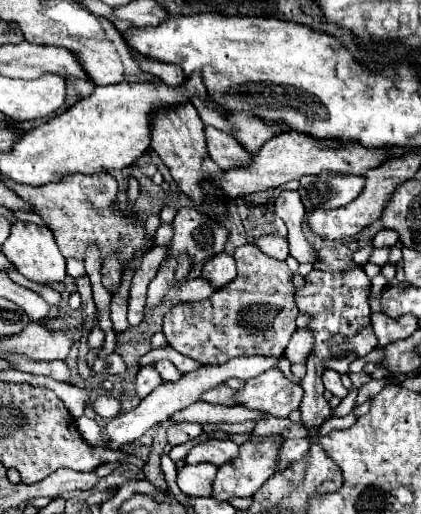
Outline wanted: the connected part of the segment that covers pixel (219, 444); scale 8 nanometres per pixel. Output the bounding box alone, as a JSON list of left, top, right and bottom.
[184,439,238,467]

